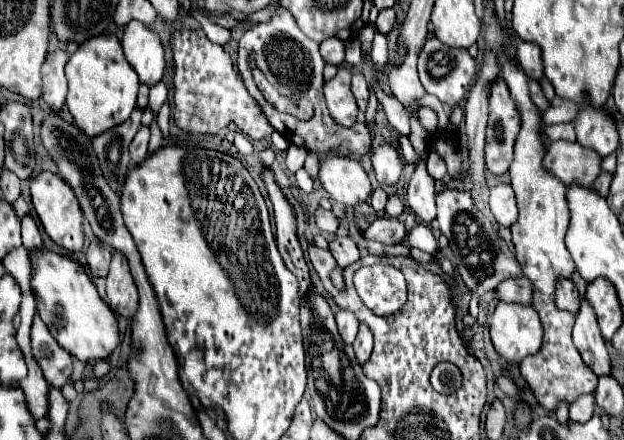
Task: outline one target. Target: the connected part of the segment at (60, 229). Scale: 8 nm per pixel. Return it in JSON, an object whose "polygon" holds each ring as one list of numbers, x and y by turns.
{"polygon":[[42,171,30,181,30,193,32,193,32,203,34,209,44,225,44,231,50,235,54,243,68,251,82,251,84,247,84,229,82,229,82,209,78,205,78,199,66,181,62,181,56,173]]}

